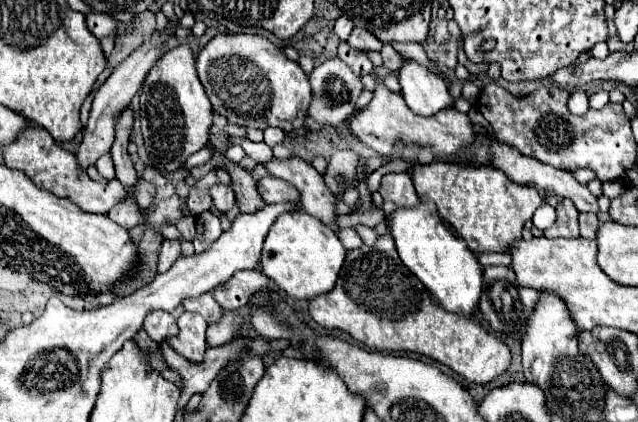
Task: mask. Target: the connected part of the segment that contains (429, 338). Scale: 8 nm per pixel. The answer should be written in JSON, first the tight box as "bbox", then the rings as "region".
{"bbox":[309,233,509,383],"region":[[[389,233],[377,237],[375,245],[349,251],[337,285],[311,301],[309,313],[319,325],[343,329],[359,343],[381,353],[411,351],[427,355],[471,383],[489,383],[509,367],[509,347],[495,333],[483,329],[477,319],[465,321],[465,317],[437,307],[425,293],[425,287],[421,287],[421,281],[401,263]]]}

